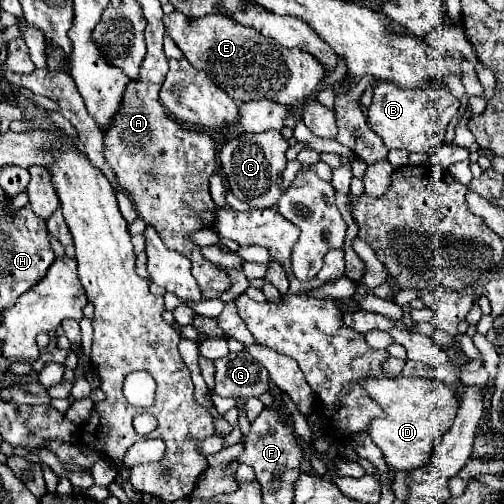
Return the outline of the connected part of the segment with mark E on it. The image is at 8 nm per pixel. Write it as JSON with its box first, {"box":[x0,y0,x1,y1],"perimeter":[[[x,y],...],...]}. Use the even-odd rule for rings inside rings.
{"box":[163,11,325,107],"perimeter":[[[173,11],[163,17],[163,23],[189,63],[195,65],[195,69],[205,71],[215,83],[219,75],[219,87],[235,101],[267,99],[287,107],[299,107],[325,77],[323,65],[315,57],[305,51],[283,49],[273,39],[259,35],[259,31],[241,25],[227,15],[211,13],[193,19]]]}

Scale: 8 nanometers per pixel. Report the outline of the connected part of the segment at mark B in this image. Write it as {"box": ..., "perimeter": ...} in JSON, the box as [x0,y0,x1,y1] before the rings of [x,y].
{"box":[367,81,461,153],"perimeter":[[[379,81],[373,103],[367,109],[369,127],[383,139],[389,149],[407,149],[409,153],[427,153],[445,139],[445,129],[461,103],[451,95],[445,81],[433,81],[423,89],[403,89],[395,83]]]}

